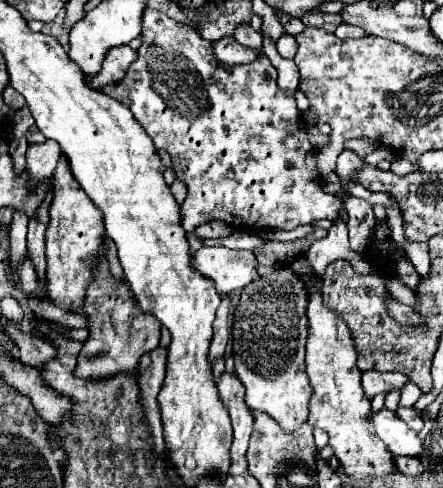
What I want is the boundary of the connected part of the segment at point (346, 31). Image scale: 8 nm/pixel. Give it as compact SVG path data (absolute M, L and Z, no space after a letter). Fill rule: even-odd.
M340 24L338 30L336 30L334 34L336 34L338 38L342 38L342 40L346 40L346 38L362 38L362 36L368 36L362 28L352 26L352 24Z

